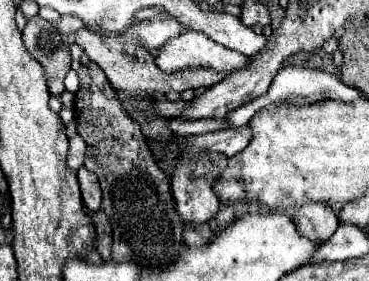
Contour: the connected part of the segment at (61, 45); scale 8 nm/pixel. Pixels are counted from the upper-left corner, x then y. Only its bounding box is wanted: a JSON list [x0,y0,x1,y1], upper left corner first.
[22,16,84,96]

